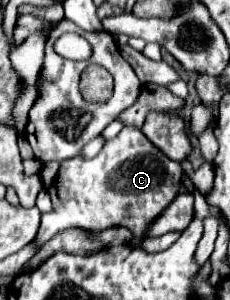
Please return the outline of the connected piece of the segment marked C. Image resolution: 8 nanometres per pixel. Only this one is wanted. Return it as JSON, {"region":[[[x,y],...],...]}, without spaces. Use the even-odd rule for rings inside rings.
{"region":[[[124,127],[114,139],[104,143],[94,159],[82,161],[74,157],[62,163],[46,163],[46,167],[40,169],[40,177],[54,201],[52,211],[42,213],[34,245],[40,251],[54,235],[78,227],[88,231],[122,225],[128,227],[136,239],[142,239],[142,231],[146,231],[150,219],[158,217],[178,193],[182,175],[182,165],[162,155],[162,151],[158,151],[140,129],[134,131],[134,127]]]}

